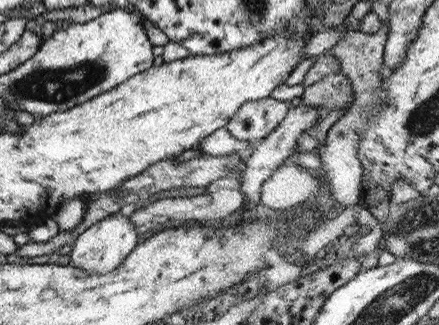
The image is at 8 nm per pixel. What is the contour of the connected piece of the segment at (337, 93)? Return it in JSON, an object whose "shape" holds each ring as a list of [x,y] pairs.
{"shape":[[[339,71],[327,73],[315,83],[305,87],[300,99],[303,105],[311,106],[319,112],[320,121],[325,119],[330,111],[345,106],[352,91],[350,80]]]}

